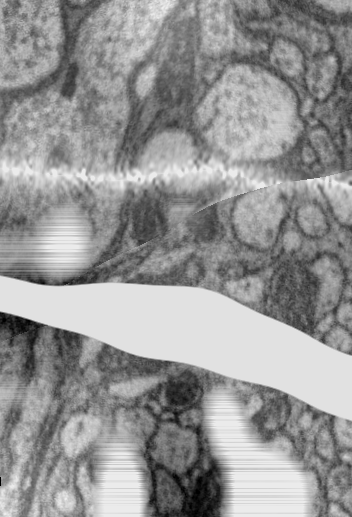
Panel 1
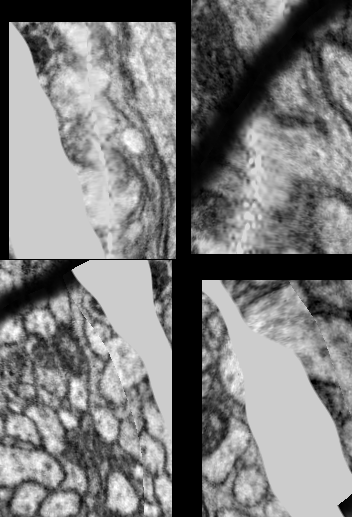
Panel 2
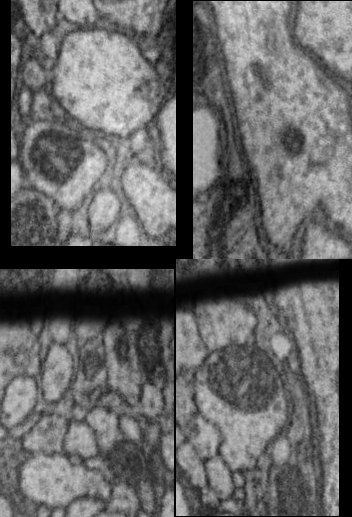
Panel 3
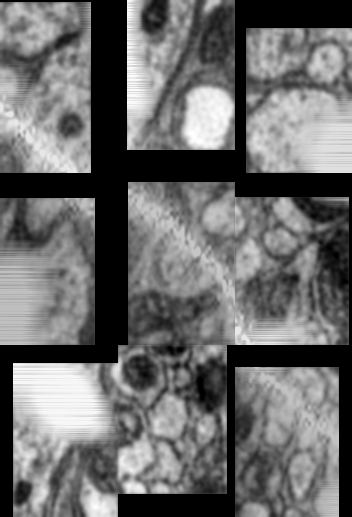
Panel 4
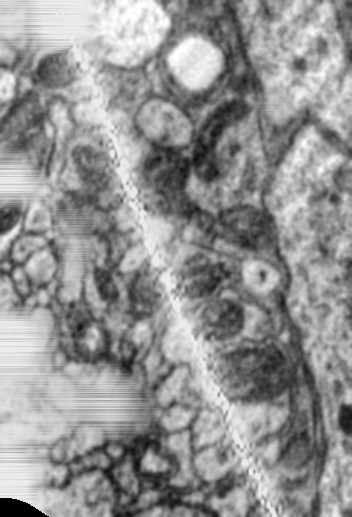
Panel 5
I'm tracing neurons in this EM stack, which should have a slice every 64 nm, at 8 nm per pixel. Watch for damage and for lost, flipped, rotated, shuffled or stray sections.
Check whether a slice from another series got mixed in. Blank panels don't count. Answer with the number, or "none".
none

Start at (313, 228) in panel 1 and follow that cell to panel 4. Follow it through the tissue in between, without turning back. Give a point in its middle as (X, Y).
(280, 242)

